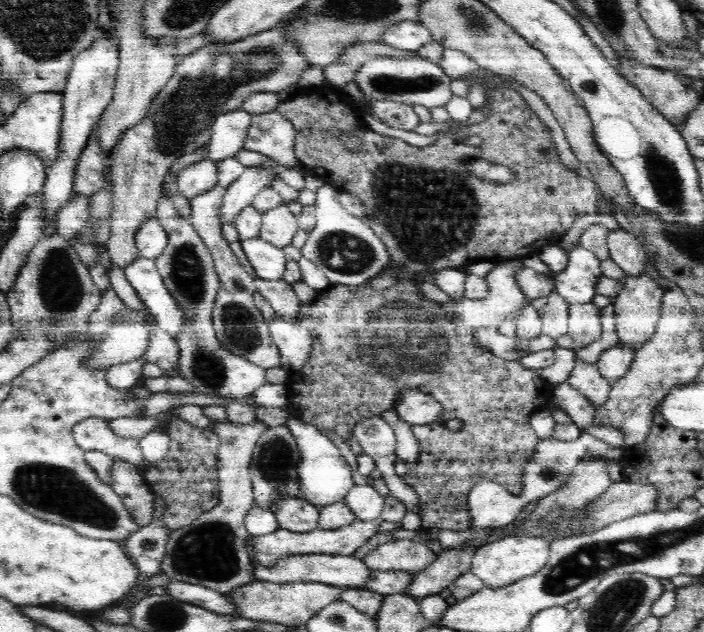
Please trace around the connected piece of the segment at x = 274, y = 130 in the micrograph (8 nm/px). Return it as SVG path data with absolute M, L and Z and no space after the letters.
M277 110L251 116L243 148L258 152L282 166L300 167L294 153L295 129Z

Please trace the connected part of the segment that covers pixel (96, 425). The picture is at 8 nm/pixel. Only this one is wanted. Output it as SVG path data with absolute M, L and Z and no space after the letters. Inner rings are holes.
M85 418L77 422L73 426L76 444L86 451L102 451L135 465L142 464L144 457L140 449L140 439L116 435L108 422L108 419L103 418Z

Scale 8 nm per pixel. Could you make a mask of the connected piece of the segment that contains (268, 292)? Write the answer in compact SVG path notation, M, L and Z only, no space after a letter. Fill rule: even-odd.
M258 277L254 279L254 282L257 291L268 300L276 316L296 318L302 303L289 282L283 278L280 280L264 280Z

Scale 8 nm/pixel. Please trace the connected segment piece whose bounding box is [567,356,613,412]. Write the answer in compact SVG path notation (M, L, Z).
M578 359L570 377L567 378L570 386L579 390L584 396L594 403L594 412L599 406L608 400L609 392L613 384L609 379L604 379L596 364L586 364Z

